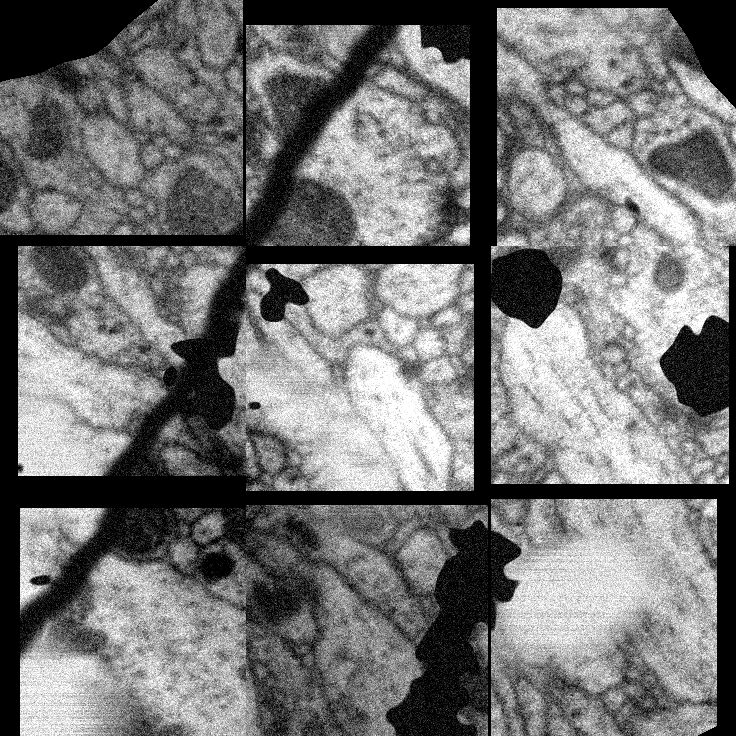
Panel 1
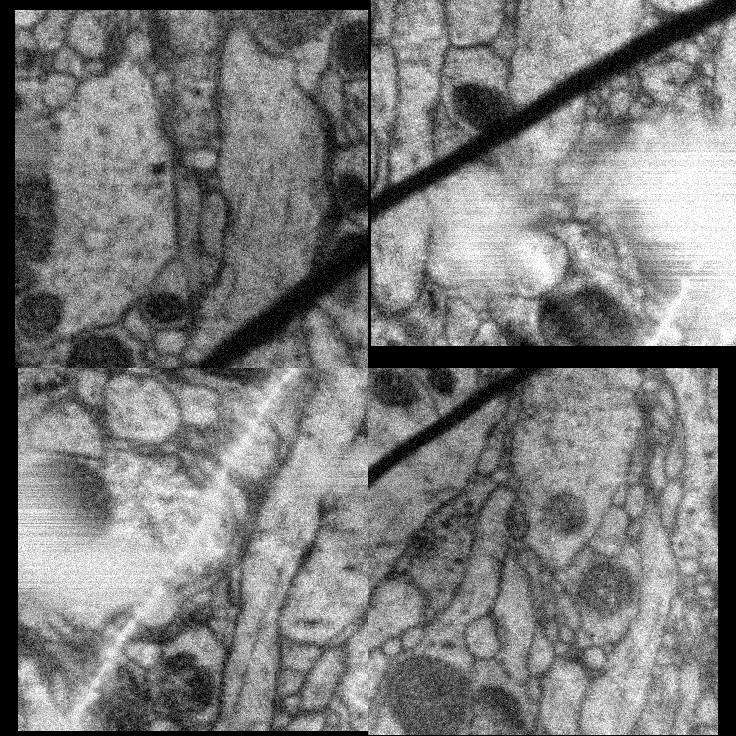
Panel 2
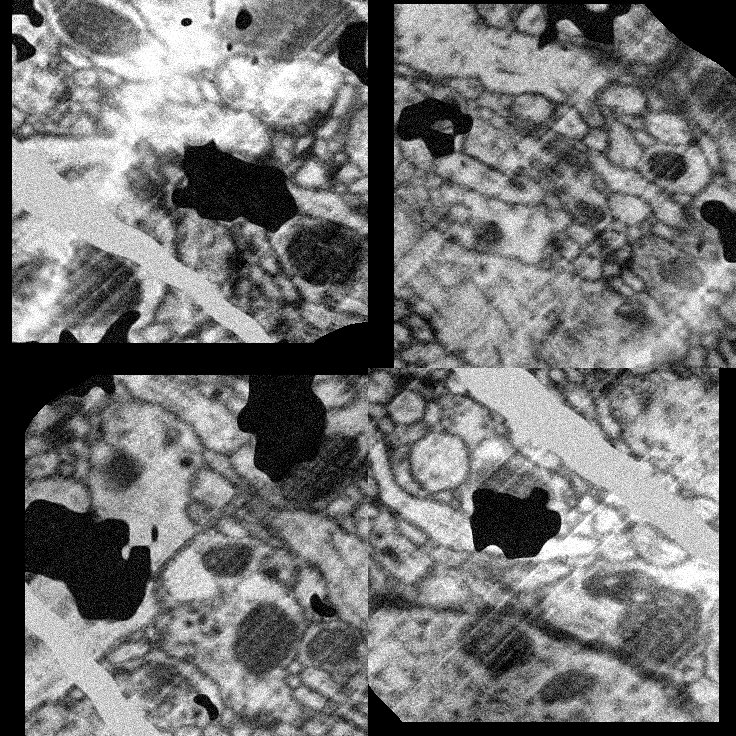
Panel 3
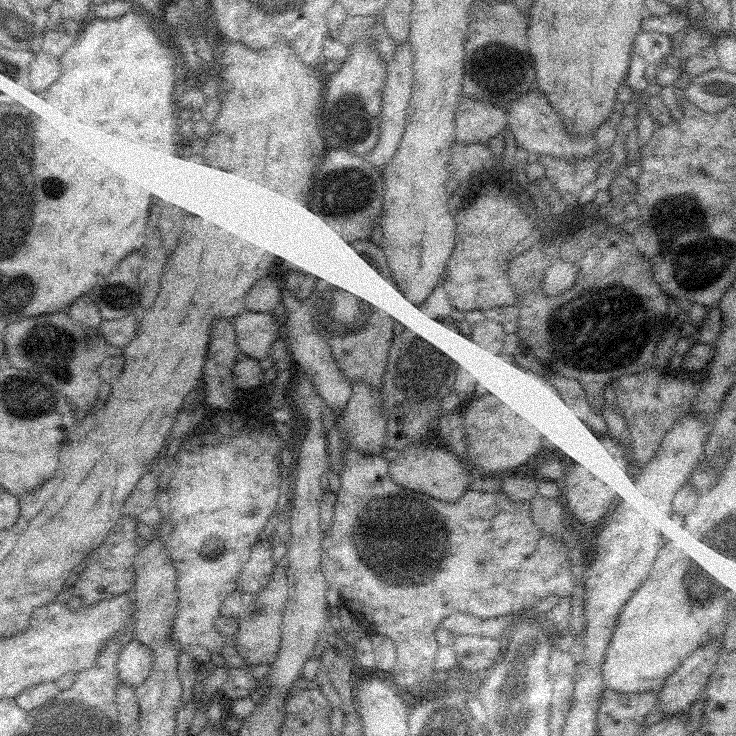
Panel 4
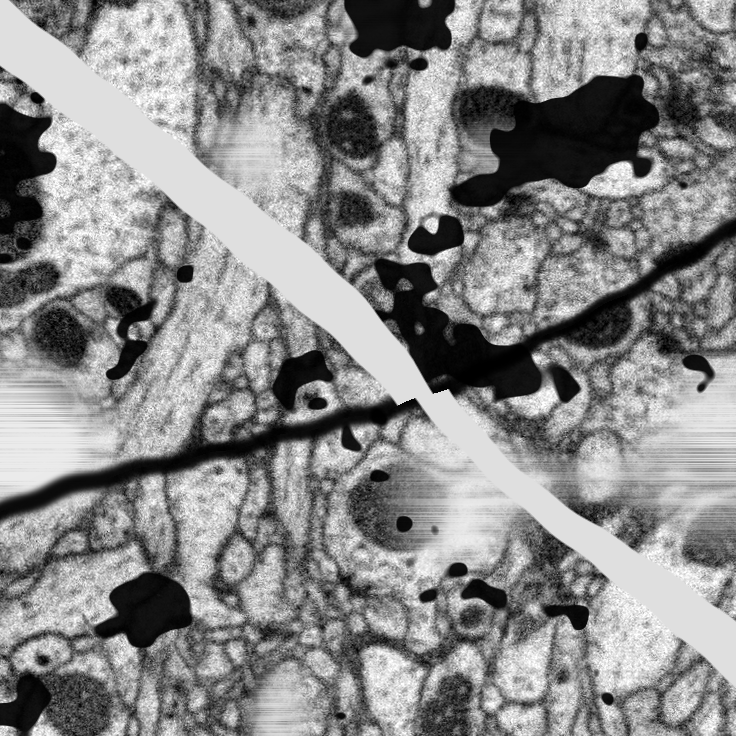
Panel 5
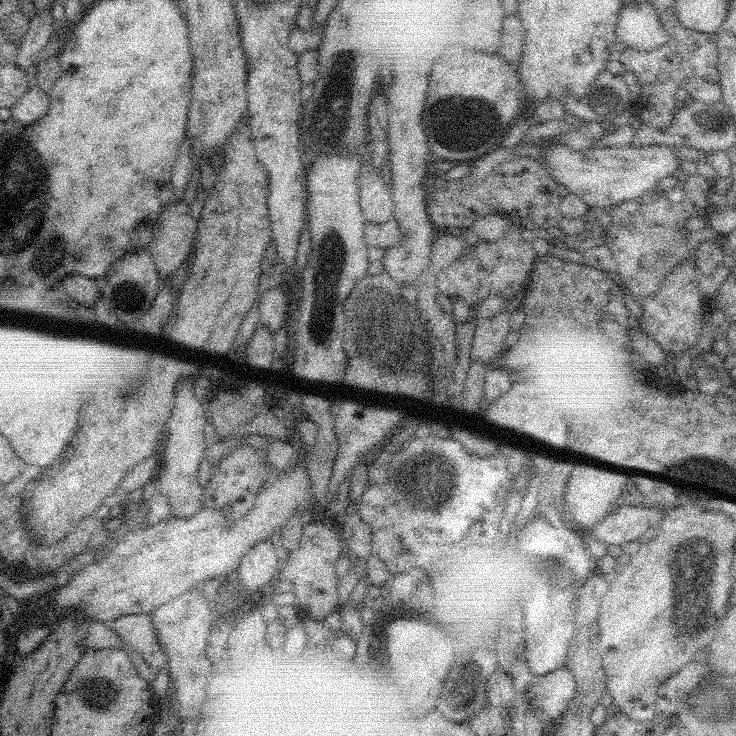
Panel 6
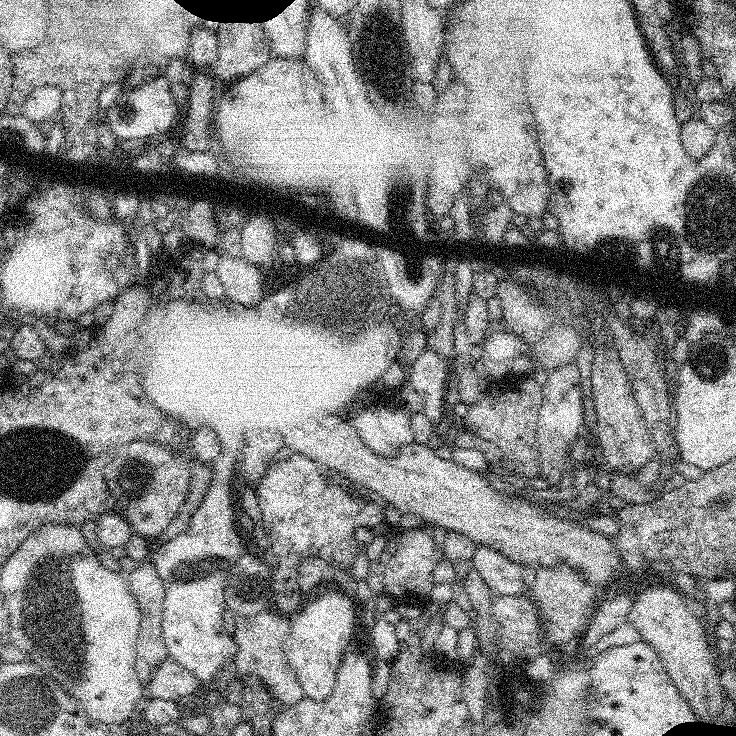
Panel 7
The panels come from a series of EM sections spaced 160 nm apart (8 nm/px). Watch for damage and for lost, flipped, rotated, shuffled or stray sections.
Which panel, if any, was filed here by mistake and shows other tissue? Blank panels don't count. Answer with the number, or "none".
3

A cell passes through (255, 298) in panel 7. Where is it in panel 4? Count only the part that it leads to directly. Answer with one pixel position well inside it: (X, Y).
(488, 338)

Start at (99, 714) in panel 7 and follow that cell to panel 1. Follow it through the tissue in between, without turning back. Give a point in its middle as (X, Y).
(553, 23)

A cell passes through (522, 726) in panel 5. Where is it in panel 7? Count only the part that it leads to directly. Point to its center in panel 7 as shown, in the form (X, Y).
(169, 681)

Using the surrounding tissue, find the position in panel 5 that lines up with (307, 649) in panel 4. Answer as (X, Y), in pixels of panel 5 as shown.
(297, 625)

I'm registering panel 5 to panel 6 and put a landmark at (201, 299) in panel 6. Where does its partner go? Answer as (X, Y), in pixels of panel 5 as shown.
(197, 318)

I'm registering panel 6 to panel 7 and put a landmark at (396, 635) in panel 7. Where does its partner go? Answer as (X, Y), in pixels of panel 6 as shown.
(343, 639)

